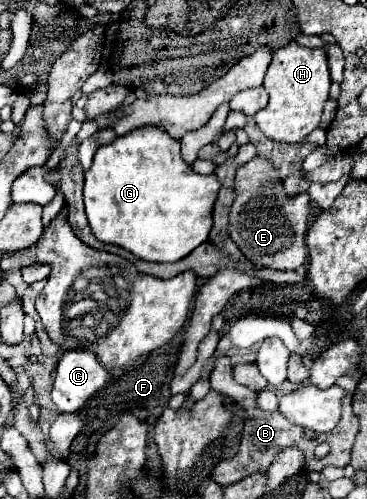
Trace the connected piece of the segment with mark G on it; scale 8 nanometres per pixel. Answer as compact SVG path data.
M140 127L128 135L116 137L110 145L102 145L96 151L92 167L86 171L84 205L96 239L120 245L140 259L170 263L184 259L192 249L208 239L218 191L220 185L216 175L198 175L184 163L184 159L180 159L180 141L168 137L160 127Z

